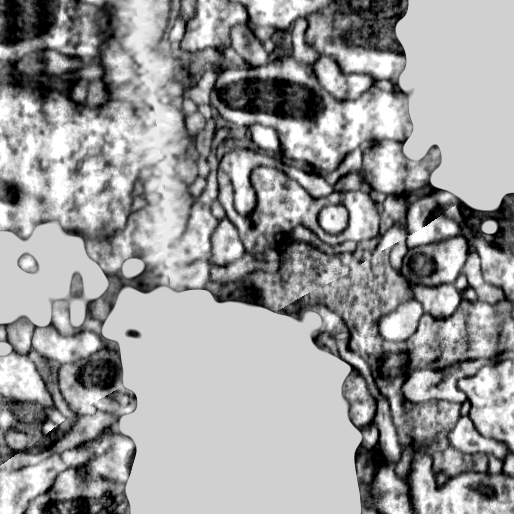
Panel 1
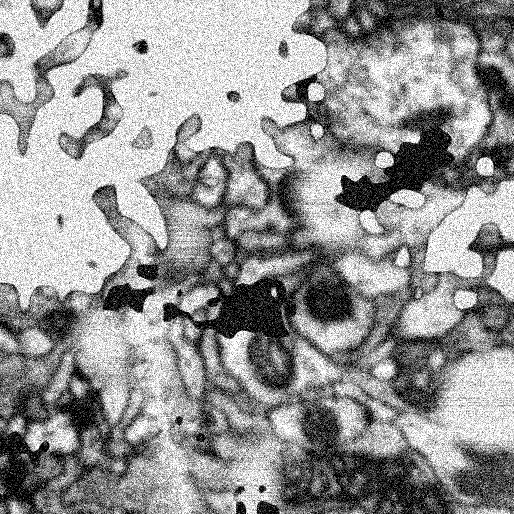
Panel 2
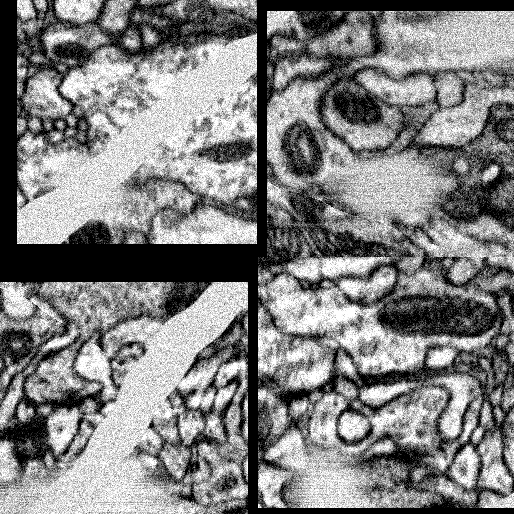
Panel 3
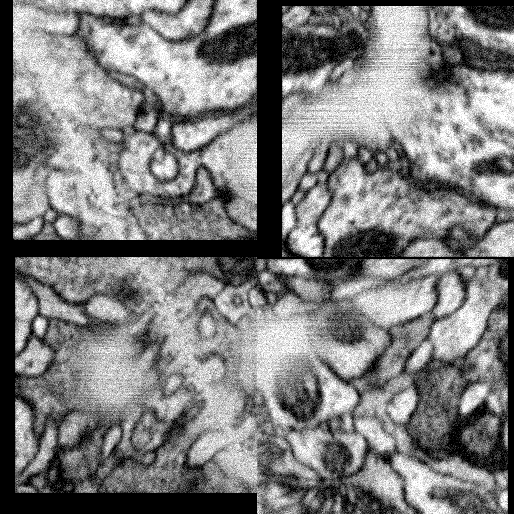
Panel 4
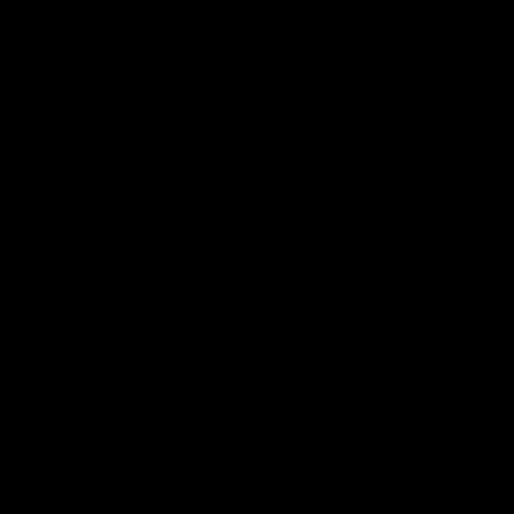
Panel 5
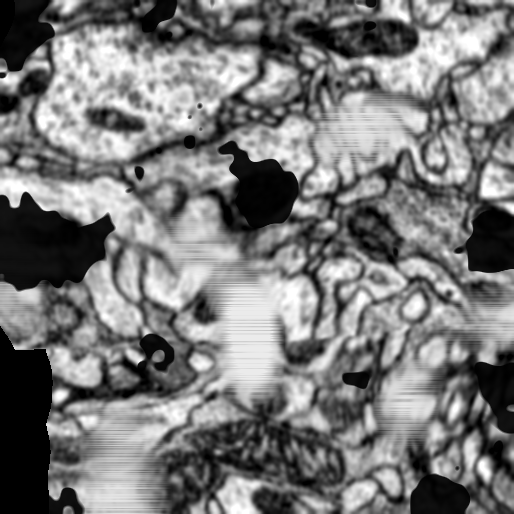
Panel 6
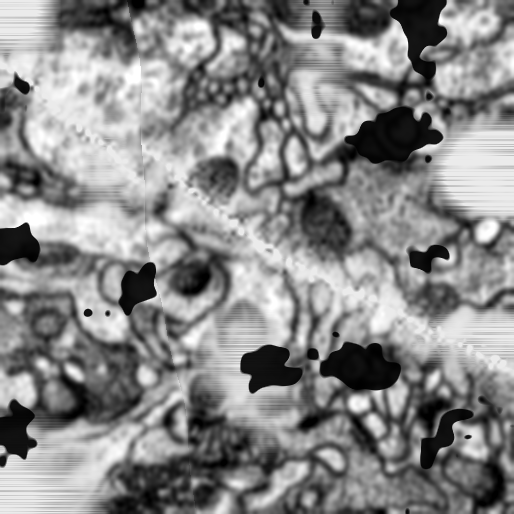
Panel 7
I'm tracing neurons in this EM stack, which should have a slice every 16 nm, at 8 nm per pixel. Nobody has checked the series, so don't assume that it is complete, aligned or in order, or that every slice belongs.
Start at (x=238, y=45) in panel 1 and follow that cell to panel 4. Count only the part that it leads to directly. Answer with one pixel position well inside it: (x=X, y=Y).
(x=298, y=14)

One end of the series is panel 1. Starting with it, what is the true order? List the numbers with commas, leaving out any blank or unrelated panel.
1, 3, 2, 7, 6, 4

